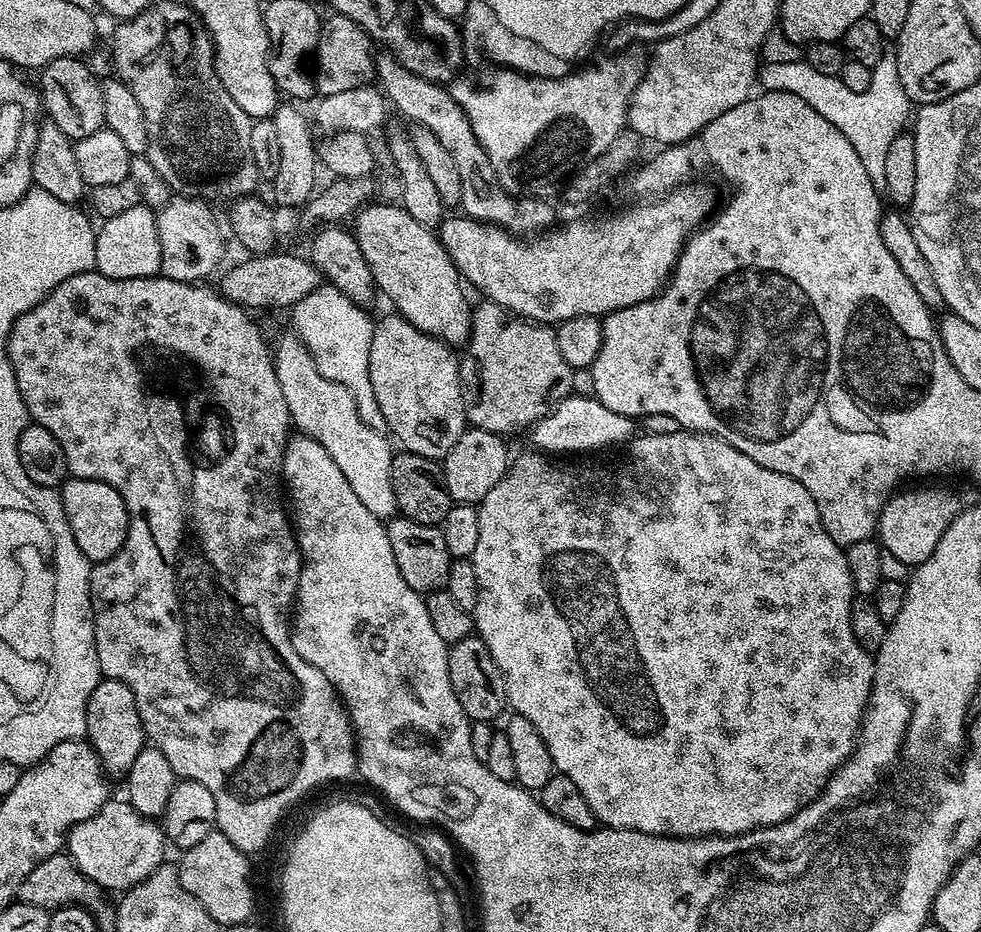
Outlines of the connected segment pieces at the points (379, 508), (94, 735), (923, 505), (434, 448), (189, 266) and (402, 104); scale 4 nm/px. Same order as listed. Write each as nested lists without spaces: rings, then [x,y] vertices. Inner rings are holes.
[[[289,334],[274,344],[274,363],[293,425],[303,435],[326,446],[326,454],[330,454],[330,458],[338,462],[338,470],[342,470],[346,482],[350,482],[354,494],[358,494],[362,506],[366,506],[366,510],[370,510],[374,518],[381,522],[393,519],[398,509],[390,478],[394,448],[388,445],[389,437],[378,430],[370,430],[370,426],[362,422],[354,394],[350,394],[346,386],[332,382],[320,373],[310,350],[299,336]]]
[[[102,678],[98,686],[94,686],[94,694],[90,694],[90,702],[86,702],[86,739],[92,749],[98,754],[100,767],[109,777],[127,777],[130,766],[134,766],[134,758],[138,758],[140,751],[146,747],[146,737],[142,718],[138,714],[138,706],[134,694],[130,694],[130,686],[117,680]]]
[[[916,488],[913,492],[897,491],[880,512],[878,543],[906,565],[926,562],[934,554],[934,546],[946,534],[950,522],[962,511],[962,503],[948,488]]]
[[[391,315],[377,319],[372,326],[370,386],[374,386],[374,398],[378,398],[378,407],[382,409],[382,418],[386,418],[388,432],[400,439],[399,447],[403,451],[422,454],[437,462],[443,461],[450,446],[458,442],[466,427],[466,395],[460,383],[461,361],[456,361],[452,353],[455,351],[443,340],[418,330],[402,315]]]
[[[195,196],[171,197],[156,212],[158,226],[158,246],[160,247],[159,275],[194,284],[207,281],[207,276],[220,264],[224,256],[224,236],[216,225],[213,205],[206,200],[197,200]]]
[[[390,51],[380,53],[374,60],[374,76],[380,91],[388,97],[389,105],[395,111],[397,108],[406,119],[414,120],[412,122],[415,125],[430,130],[430,134],[434,134],[434,138],[438,138],[438,142],[442,142],[442,146],[446,146],[446,150],[450,150],[450,155],[454,157],[462,181],[459,207],[463,215],[484,224],[496,224],[513,234],[540,234],[557,223],[551,199],[517,198],[500,185],[498,174],[494,172],[486,150],[478,142],[468,116],[464,113],[463,103],[457,100],[456,104],[455,98],[447,92],[447,87],[412,73]]]

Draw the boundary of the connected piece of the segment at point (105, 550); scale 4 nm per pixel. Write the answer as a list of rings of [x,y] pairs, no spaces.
[[[75,478],[64,480],[58,491],[66,522],[70,522],[70,534],[74,534],[74,542],[78,542],[78,550],[82,550],[92,564],[114,558],[114,554],[122,550],[128,533],[128,511],[126,502],[122,502],[122,494],[118,494],[114,486],[106,486],[106,482]]]

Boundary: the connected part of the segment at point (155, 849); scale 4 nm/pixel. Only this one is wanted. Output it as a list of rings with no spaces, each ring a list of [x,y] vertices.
[[[110,798],[86,822],[78,822],[66,837],[66,852],[72,861],[98,886],[105,890],[133,888],[138,882],[154,874],[156,867],[165,863],[166,837],[163,827],[155,819],[138,814],[127,799]]]

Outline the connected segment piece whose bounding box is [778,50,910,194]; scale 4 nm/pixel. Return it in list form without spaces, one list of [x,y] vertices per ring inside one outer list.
[[[885,51],[884,57],[872,69],[870,90],[862,90],[862,94],[854,94],[854,90],[842,86],[839,76],[827,76],[817,72],[807,75],[782,77],[778,84],[779,91],[789,92],[802,98],[802,102],[806,102],[806,106],[814,106],[814,110],[818,110],[818,114],[822,114],[822,118],[826,118],[826,122],[832,123],[849,140],[850,146],[854,146],[854,151],[858,153],[858,159],[862,161],[862,166],[866,166],[866,174],[870,174],[870,182],[874,182],[876,191],[881,194],[886,193],[886,154],[890,151],[890,142],[894,142],[894,138],[905,131],[904,123],[907,120],[909,123],[910,120],[910,112],[908,116],[910,101],[906,90],[900,85],[898,58],[895,51]]]

